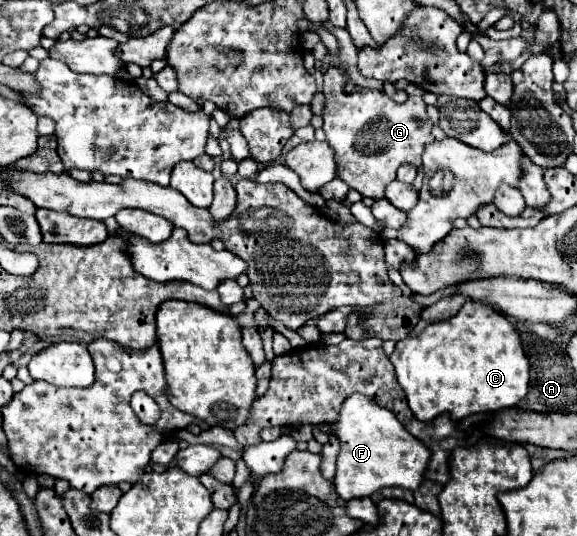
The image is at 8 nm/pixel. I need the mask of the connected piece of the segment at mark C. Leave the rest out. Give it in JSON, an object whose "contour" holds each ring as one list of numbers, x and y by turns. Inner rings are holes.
{"contour":[[467,300,453,318,425,324,423,330,413,330,411,336,397,342,391,362,395,366,397,380,405,390,409,408,421,422,429,422,441,414,449,414,451,420,463,420,469,414,497,412,517,406,529,392,529,360,525,356,519,332,501,312,493,310,489,304,473,300]]}

